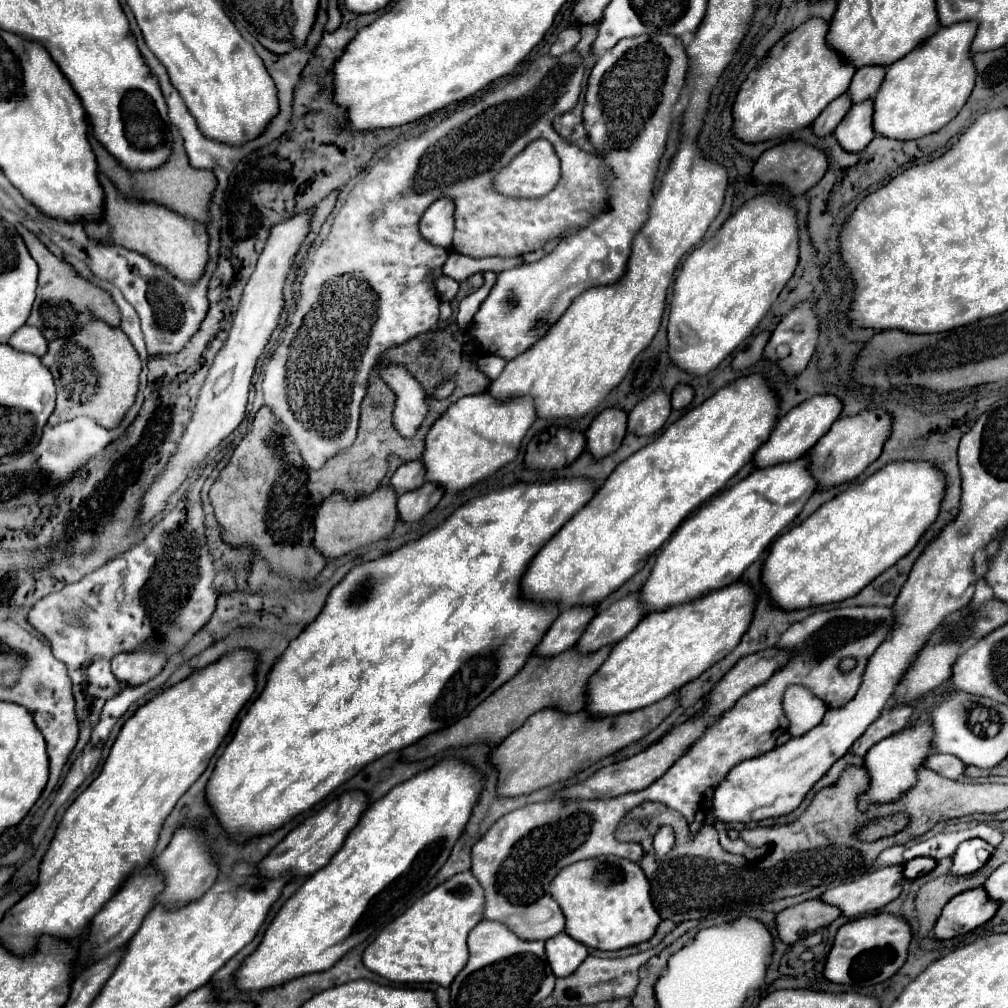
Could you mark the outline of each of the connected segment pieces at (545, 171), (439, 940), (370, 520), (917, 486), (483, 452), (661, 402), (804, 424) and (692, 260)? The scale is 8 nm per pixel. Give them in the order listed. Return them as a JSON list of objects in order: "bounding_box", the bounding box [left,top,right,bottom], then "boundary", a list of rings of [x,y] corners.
[{"bounding_box":[496,140,560,198],"boundary":[[[534,140],[496,176],[496,188],[504,196],[538,198],[554,190],[560,178],[560,160],[548,140]]]},{"bounding_box":[364,870,484,986],"boundary":[[[470,870],[460,872],[418,898],[364,950],[364,966],[394,984],[436,982],[450,986],[468,962],[468,932],[482,920],[484,890]]]},{"bounding_box":[316,488,396,560],"boundary":[[[378,488],[370,496],[364,496],[356,502],[346,502],[342,496],[334,494],[332,500],[326,500],[316,516],[316,550],[328,560],[344,556],[354,548],[372,544],[380,538],[388,538],[396,524],[396,492],[392,488]]]},{"bounding_box":[762,462,944,610],"boundary":[[[892,462],[862,484],[834,496],[830,502],[822,504],[810,518],[784,532],[770,546],[770,552],[762,564],[762,582],[768,590],[770,600],[776,602],[778,608],[800,610],[842,602],[856,596],[876,576],[894,566],[916,546],[924,530],[936,520],[942,496],[944,476],[926,462]]]},{"bounding_box":[422,394,536,494],"boundary":[[[476,394],[476,396],[460,398],[442,414],[442,418],[434,422],[434,426],[430,428],[426,436],[426,450],[422,456],[424,470],[428,472],[426,482],[440,486],[446,494],[454,494],[476,482],[486,480],[488,476],[496,474],[502,466],[510,464],[518,456],[520,442],[534,420],[536,420],[536,412],[530,398],[512,398],[508,402],[498,402],[490,394]]]},{"bounding_box":[628,390,670,436],"boundary":[[[662,390],[644,398],[628,414],[628,432],[634,436],[652,436],[656,434],[670,416],[670,396]]]},{"bounding_box":[752,396,842,470],"boundary":[[[814,396],[812,400],[806,400],[800,406],[792,408],[774,426],[770,438],[754,452],[752,466],[756,470],[760,470],[760,468],[776,466],[776,464],[782,464],[782,462],[798,460],[798,456],[804,456],[804,452],[808,452],[830,430],[830,426],[838,420],[840,412],[842,412],[842,402],[838,398],[834,398],[834,396]]]},{"bounding_box":[668,194,796,376],"boundary":[[[768,194],[748,200],[714,238],[696,248],[682,264],[670,298],[668,358],[694,376],[714,370],[754,332],[796,264],[796,212]]]}]

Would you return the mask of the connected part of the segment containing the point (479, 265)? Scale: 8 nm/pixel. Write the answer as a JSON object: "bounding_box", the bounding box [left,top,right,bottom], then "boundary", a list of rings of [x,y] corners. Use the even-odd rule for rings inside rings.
{"bounding_box":[442,252,522,280],"boundary":[[[450,252],[448,260],[444,262],[442,272],[454,280],[466,280],[470,274],[476,272],[502,272],[506,268],[512,266],[520,266],[522,260],[520,258],[500,258],[500,256],[492,256],[492,258],[470,258],[470,256],[462,256],[458,252]]]}

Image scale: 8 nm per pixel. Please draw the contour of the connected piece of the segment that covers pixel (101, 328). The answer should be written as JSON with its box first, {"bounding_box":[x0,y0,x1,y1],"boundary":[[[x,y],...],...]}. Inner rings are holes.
{"bounding_box":[42,320,142,428],"boundary":[[[90,320],[84,324],[84,330],[70,338],[52,340],[42,364],[52,372],[58,390],[56,410],[48,420],[50,426],[76,416],[88,416],[104,428],[116,428],[126,410],[134,404],[142,368],[138,352],[120,328],[112,328],[102,320]]]}

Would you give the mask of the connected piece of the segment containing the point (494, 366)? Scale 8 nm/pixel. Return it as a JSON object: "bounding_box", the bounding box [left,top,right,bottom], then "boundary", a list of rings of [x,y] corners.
{"bounding_box":[478,356,506,380],"boundary":[[[482,356],[482,358],[478,358],[478,366],[490,380],[496,380],[496,376],[500,376],[502,368],[506,366],[506,360],[502,360],[498,356]]]}

